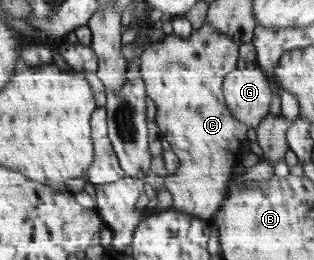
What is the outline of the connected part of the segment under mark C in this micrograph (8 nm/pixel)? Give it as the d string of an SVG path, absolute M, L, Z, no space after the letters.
M205 22L202 28L192 32L188 40L172 33L162 41L146 46L139 58L147 94L157 108L155 122L160 128L160 135L168 141L171 149L180 159L178 172L163 177L163 186L174 200L172 210L209 221L219 214L220 206L230 194L232 170L240 159L241 145L247 141L250 128L232 115L223 90L227 75L235 68L238 69L238 60L240 60L238 48L240 48L238 41Z

